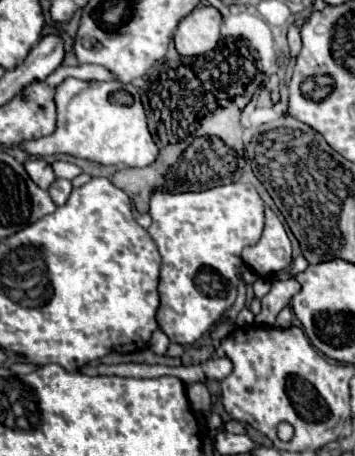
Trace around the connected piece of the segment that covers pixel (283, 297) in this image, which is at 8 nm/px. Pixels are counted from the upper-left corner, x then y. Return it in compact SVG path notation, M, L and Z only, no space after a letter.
M277 280L277 282L273 282L269 294L265 294L265 296L261 298L263 310L261 310L259 316L255 316L255 324L273 326L277 314L279 314L285 306L289 306L291 298L293 298L297 292L299 292L299 286L291 286L291 280L285 280L285 282Z

